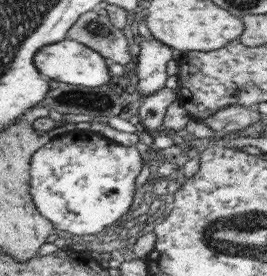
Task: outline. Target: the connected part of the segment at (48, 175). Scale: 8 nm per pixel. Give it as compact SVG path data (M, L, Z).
M71 129L58 131L58 134L51 138L51 141L48 141L43 147L40 147L30 159L30 195L32 201L36 209L39 210L39 214L49 219L49 222L53 224L55 231L62 231L77 237L81 235L103 235L105 228L119 221L133 204L134 195L137 192L135 179L137 179L137 176L141 173L141 168L144 164L143 155L143 152L139 151L136 146L122 146L96 132Z

